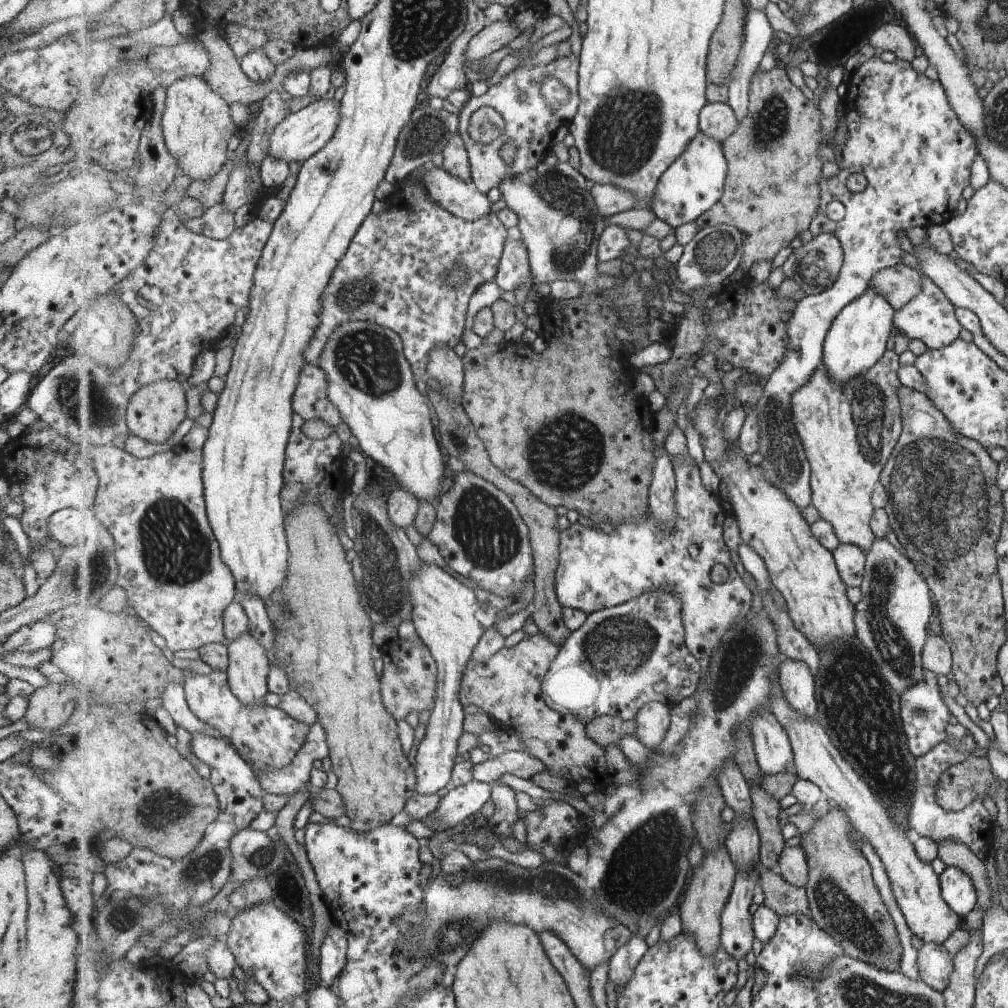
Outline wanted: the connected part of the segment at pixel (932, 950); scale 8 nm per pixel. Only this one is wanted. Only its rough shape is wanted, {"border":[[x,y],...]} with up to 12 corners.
{"border":[[923,943],[919,978],[943,992],[952,957],[941,944]]}

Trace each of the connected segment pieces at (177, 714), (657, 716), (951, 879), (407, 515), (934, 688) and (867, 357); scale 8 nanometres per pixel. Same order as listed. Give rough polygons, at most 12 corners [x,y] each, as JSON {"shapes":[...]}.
{"shapes":[[[171,683],[162,708],[191,734],[205,731],[223,737],[193,714],[184,685]],[[646,704],[635,718],[637,737],[658,750],[671,708]],[[961,869],[938,877],[942,899],[959,916],[971,916],[978,892]],[[401,486],[387,495],[396,527],[413,525],[420,500]],[[934,672],[901,694],[910,751],[945,740],[949,710]],[[871,286],[843,307],[823,366],[846,385],[873,368],[896,333],[895,311]]]}

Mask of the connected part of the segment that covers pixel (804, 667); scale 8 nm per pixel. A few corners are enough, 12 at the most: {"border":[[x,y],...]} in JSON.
{"border":[[785,657],[777,676],[791,706],[815,718],[816,676],[802,660]]}

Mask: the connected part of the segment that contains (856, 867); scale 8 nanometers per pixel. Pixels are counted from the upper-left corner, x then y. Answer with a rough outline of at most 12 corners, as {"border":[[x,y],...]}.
{"border":[[844,808],[800,834],[809,914],[845,952],[897,971],[897,926]]}

